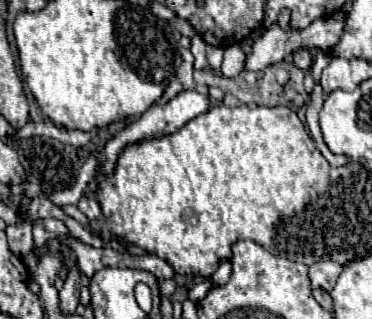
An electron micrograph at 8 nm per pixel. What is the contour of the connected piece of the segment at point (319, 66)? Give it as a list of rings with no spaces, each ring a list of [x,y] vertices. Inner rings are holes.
[[[318,49],[318,54],[311,67],[311,74],[315,84],[320,82],[322,70],[324,69],[324,67],[326,67],[326,65],[328,65],[330,59],[331,55],[327,51],[322,51],[322,49]]]

